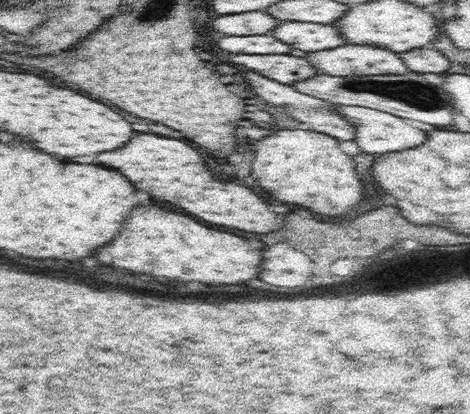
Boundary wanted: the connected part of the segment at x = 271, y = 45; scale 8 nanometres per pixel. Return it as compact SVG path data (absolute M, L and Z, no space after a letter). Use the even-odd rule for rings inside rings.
M224 36L216 42L224 52L232 54L288 54L292 48L278 42L274 36Z

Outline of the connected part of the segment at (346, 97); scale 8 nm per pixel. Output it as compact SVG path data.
M408 70L406 74L388 76L320 76L315 74L306 80L292 84L302 94L331 102L334 105L363 106L380 112L393 114L398 118L432 124L439 129L451 128L454 108L451 96L443 89L430 86L422 74Z

